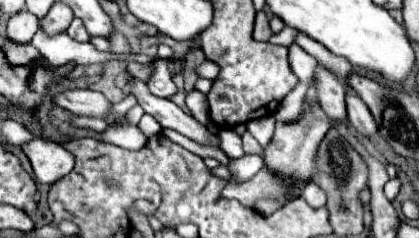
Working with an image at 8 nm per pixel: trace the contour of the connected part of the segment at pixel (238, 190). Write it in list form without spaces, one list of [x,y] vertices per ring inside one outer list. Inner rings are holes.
[[[266,165],[248,181],[244,183],[228,183],[222,191],[222,197],[226,199],[238,199],[242,205],[248,205],[256,209],[256,201],[260,199],[274,199],[286,205],[286,189],[288,185],[282,185],[274,173],[266,173]]]

